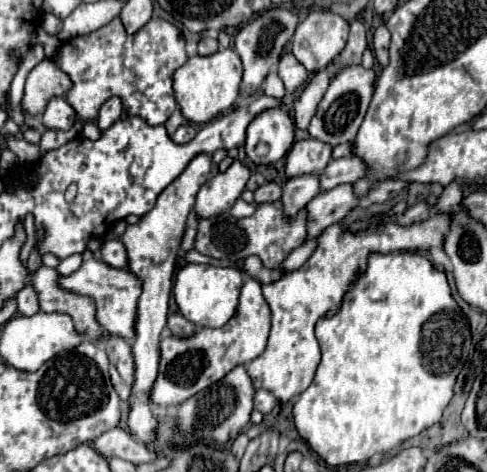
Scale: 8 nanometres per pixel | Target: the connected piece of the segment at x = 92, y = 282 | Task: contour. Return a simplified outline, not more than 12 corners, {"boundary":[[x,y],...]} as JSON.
{"boundary":[[85,251],[61,277],[67,291],[93,297],[111,335],[135,339],[141,283]]}

